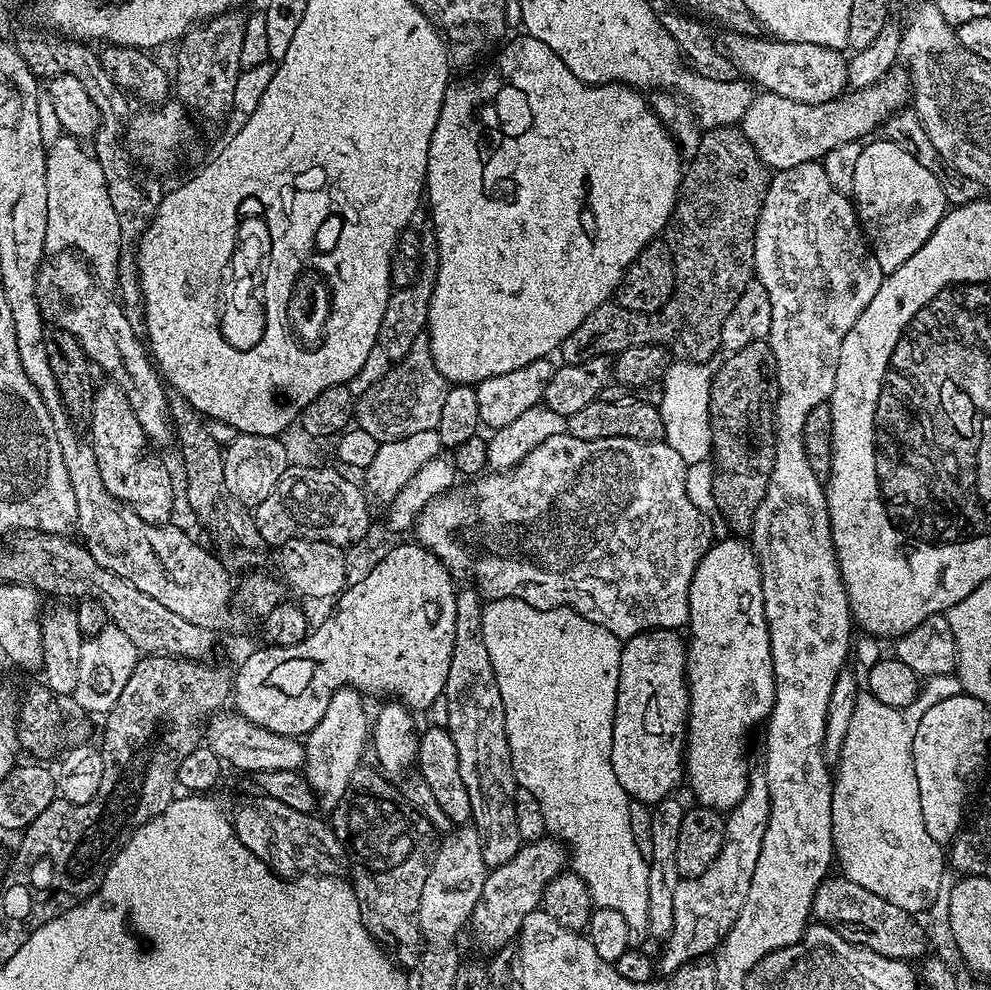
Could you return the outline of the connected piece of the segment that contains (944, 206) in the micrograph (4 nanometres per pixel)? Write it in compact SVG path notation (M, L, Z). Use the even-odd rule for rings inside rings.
M872 138L864 144L854 170L854 190L850 199L856 206L857 221L866 233L874 258L878 258L878 266L882 266L886 274L898 270L902 262L914 258L914 254L918 254L918 250L926 246L930 234L934 234L938 222L950 207L940 179L926 170L926 166L922 166L922 162L914 158L914 154L906 154L902 146L896 146L894 142L883 138Z

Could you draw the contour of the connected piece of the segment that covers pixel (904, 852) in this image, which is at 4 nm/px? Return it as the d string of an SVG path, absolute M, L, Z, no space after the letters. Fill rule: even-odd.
M951 674L945 676L929 676L923 681L920 693L914 698L914 702L910 702L910 706L905 708L895 708L894 706L886 706L882 702L878 702L878 698L874 698L866 690L857 691L856 701L854 702L854 714L850 717L850 730L846 730L844 741L840 747L840 755L838 763L834 768L834 783L832 785L832 846L834 849L834 860L838 865L839 871L850 882L858 882L858 886L862 886L866 890L870 890L870 894L878 894L878 898L886 898L886 902L894 902L894 906L898 906L902 910L913 914L921 914L936 899L941 899L942 888L940 892L940 883L944 880L944 864L946 868L946 852L938 842L934 842L934 838L930 838L930 834L926 834L926 825L922 822L922 802L918 802L918 778L914 778L914 758L912 757L912 743L914 742L914 730L918 730L918 722L922 722L922 714L926 714L926 710L930 710L930 706L934 706L938 702L942 702L951 696L961 695L960 677Z

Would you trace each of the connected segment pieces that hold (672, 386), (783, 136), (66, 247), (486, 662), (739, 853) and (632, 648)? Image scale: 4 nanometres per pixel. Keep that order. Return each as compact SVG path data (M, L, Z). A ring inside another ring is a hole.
M717 354L703 362L673 361L664 372L661 381L663 396L659 407L663 420L664 442L681 455L686 466L707 460L711 455L710 386L721 364L723 364L723 357Z
M892 70L872 85L849 91L843 98L825 104L796 102L794 98L784 98L782 94L761 91L750 102L738 127L746 134L750 146L758 150L758 158L762 158L769 170L781 172L819 161L827 152L834 150L834 146L842 146L842 142L863 141L871 137L875 128L877 131L889 116L909 103L908 73L898 71Z
M61 134L46 148L46 246L45 253L55 254L71 250L79 254L92 269L97 281L104 286L116 283L118 258L122 241L118 230L118 217L114 215L114 206L106 186L106 174L91 151L80 149L81 141L75 136Z
M461 587L456 593L456 601L454 602L454 614L456 621L454 622L454 654L450 654L450 671L446 673L446 686L444 687L444 697L447 703L447 719L446 725L450 738L454 738L454 747L458 750L458 774L462 774L462 786L466 786L466 794L470 798L470 806L472 807L471 823L474 825L476 832L481 838L482 858L485 859L485 866L491 870L502 866L506 862L510 862L510 858L514 858L514 854L518 854L522 843L518 834L518 821L514 818L514 794L517 790L516 775L512 769L512 759L510 758L510 746L506 738L506 714L502 706L502 694L498 690L498 682L494 678L494 666L490 662L490 650L486 650L486 638L482 638L482 614L484 613L485 601L482 599L475 587Z
M763 775L749 779L746 794L727 813L724 821L724 845L714 858L706 874L698 874L693 880L681 879L674 890L674 924L663 941L664 953L658 962L665 969L676 968L681 961L702 951L715 952L721 940L727 936L746 902L746 890L750 890L750 878L754 878L754 866L758 866L758 854L762 850L762 838L770 818L770 790Z
M652 628L649 632L639 632L636 636L623 641L620 649L620 673L618 674L618 690L616 691L616 713L614 714L614 730L612 731L612 749L610 750L610 762L614 766L614 778L626 790L626 794L633 801L640 801L649 806L655 806L660 800L667 800L672 792L685 779L684 749L686 747L686 725L688 722L688 653L686 640L679 631L671 628Z

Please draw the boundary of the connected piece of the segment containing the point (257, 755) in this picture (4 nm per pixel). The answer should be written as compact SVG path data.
M232 710L221 711L207 721L206 744L216 751L220 761L227 767L229 764L240 772L295 772L304 766L304 745L297 737L274 734Z

